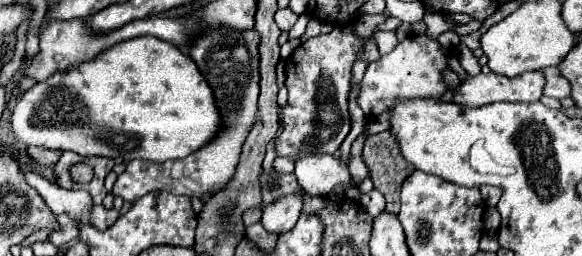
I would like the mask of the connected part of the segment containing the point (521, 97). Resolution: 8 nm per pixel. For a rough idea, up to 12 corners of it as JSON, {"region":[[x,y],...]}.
{"region":[[544,75],[466,77],[452,103],[484,107],[496,101],[540,101]]}

